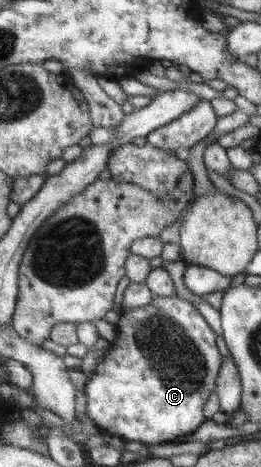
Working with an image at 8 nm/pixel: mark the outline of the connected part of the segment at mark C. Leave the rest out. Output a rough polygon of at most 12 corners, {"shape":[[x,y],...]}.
{"shape":[[176,296],[121,310],[84,385],[100,432],[150,446],[205,420],[222,356]]}

